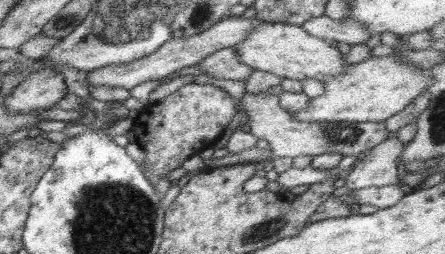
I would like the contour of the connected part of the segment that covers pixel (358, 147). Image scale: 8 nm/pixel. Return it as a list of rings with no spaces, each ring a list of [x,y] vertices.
[[[266,93],[245,95],[242,109],[247,119],[241,123],[257,140],[265,140],[271,152],[279,157],[295,158],[299,155],[319,156],[323,153],[337,153],[341,156],[363,156],[367,150],[376,147],[388,138],[386,122],[365,122],[346,124],[343,122],[297,123],[281,105],[279,97]]]

